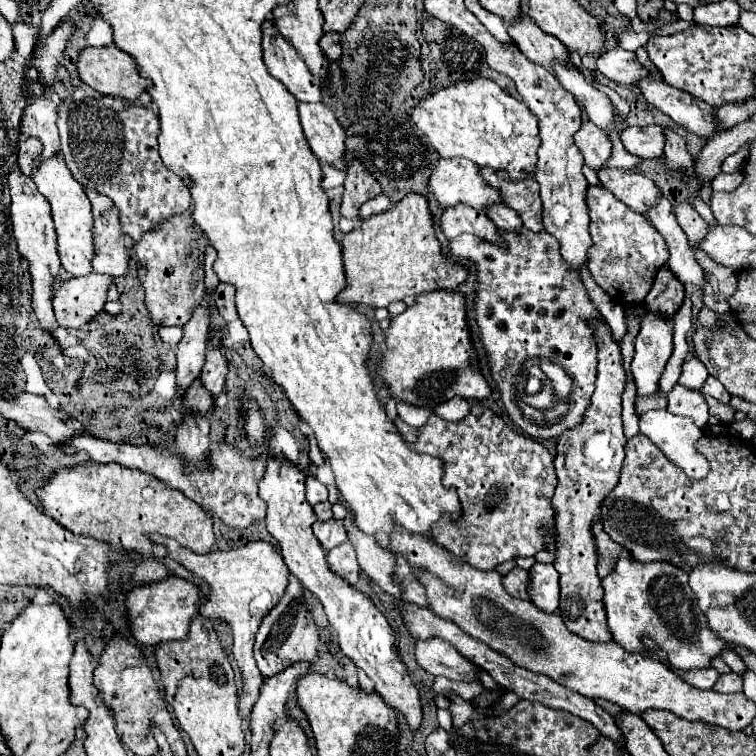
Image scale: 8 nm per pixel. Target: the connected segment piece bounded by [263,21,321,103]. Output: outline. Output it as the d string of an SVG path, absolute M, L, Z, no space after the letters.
M271 21L263 23L263 61L269 73L303 103L319 103L321 89L297 51L279 35Z

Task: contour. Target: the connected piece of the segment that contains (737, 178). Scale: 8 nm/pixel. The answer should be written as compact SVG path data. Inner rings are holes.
M719 173L719 175L713 179L711 187L713 187L713 191L733 191L743 179L745 179L743 173L735 173L735 175Z

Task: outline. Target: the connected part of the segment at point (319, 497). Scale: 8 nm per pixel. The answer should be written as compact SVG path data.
M309 475L307 477L307 501L311 505L317 505L325 499L327 499L327 487L315 475Z

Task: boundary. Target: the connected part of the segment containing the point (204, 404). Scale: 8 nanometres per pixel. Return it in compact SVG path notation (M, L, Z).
M199 377L195 379L195 383L191 383L189 391L191 391L191 393L187 395L187 403L185 403L185 405L187 405L189 409L201 413L201 415L207 415L209 409L213 407L213 401L215 401L215 399L211 399L211 395L207 395L207 391L203 391L203 383L199 383Z

